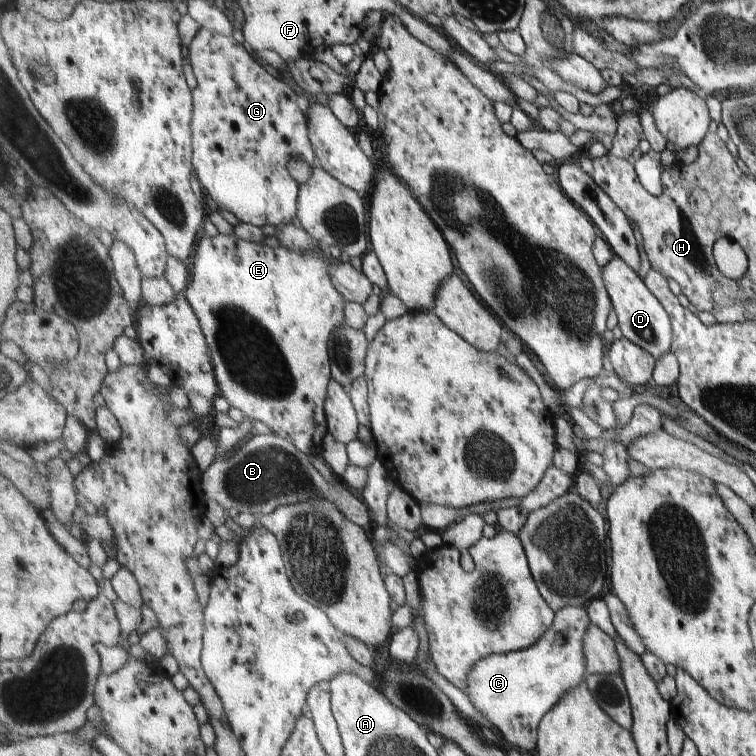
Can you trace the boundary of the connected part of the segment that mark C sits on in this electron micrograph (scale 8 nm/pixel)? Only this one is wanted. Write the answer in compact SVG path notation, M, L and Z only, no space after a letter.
M569 605L556 611L556 620L540 642L508 653L493 653L476 662L469 676L469 699L474 708L502 732L506 744L533 752L544 716L561 697L588 676L584 636L590 627L588 609Z

